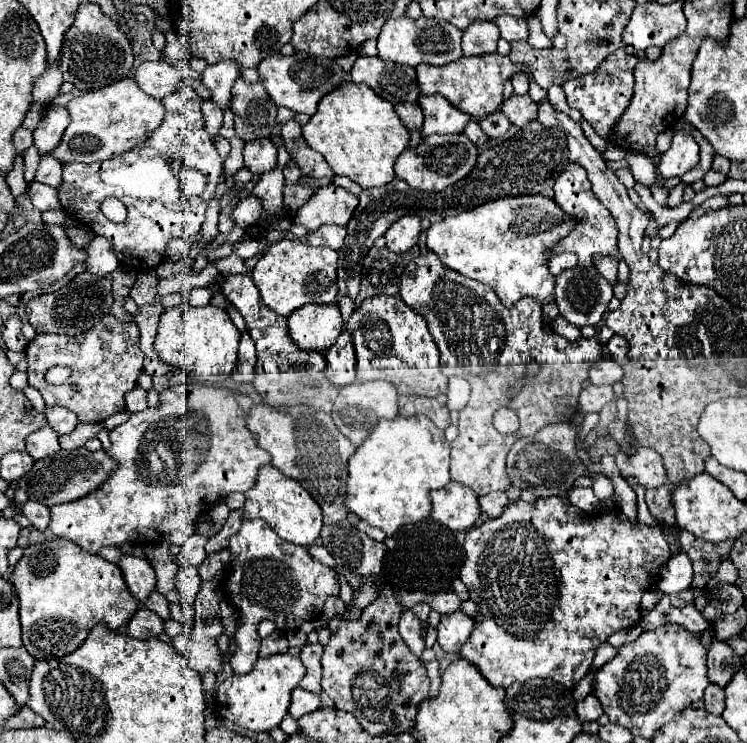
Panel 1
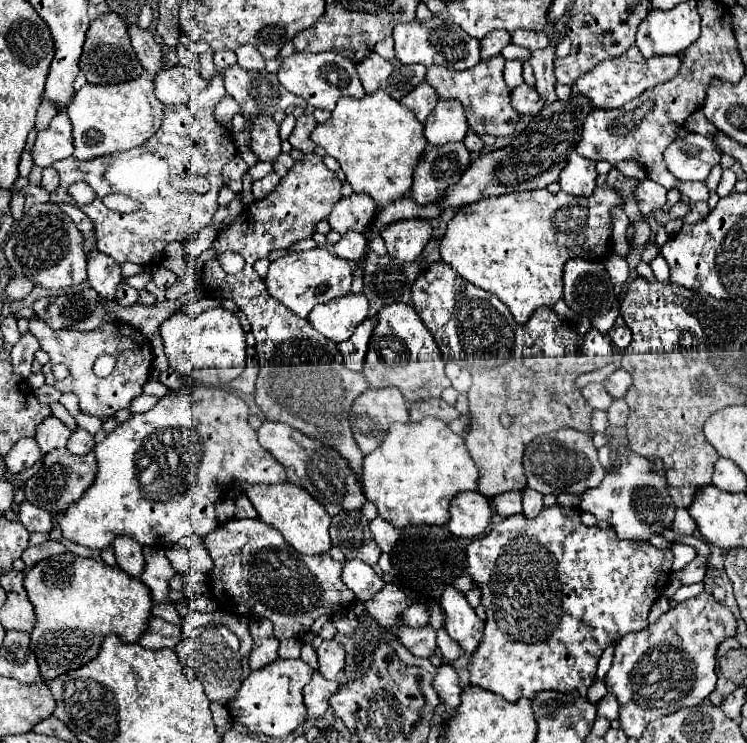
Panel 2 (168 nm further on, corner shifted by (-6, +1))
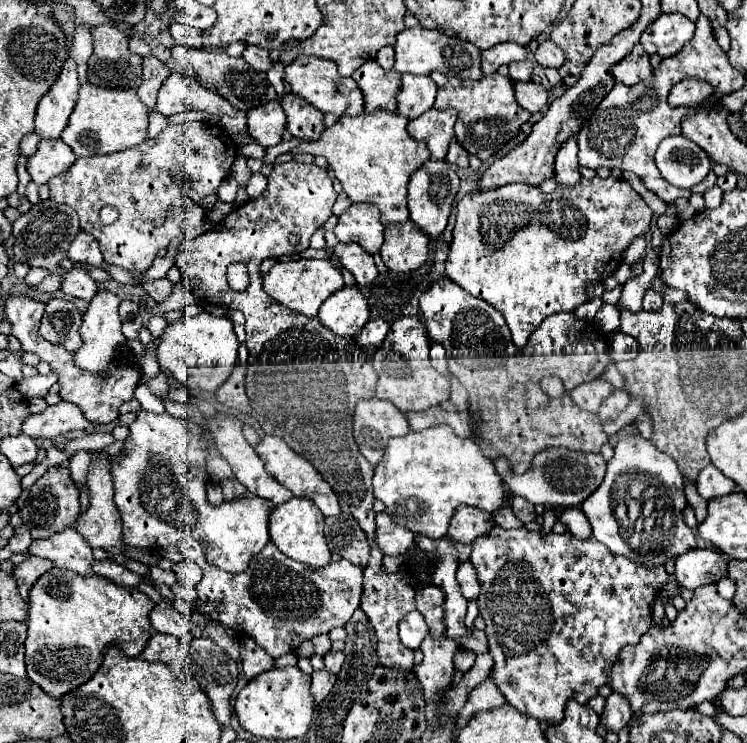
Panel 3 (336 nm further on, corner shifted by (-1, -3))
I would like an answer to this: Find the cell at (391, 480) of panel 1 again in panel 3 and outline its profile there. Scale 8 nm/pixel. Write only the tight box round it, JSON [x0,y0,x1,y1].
[372,425,504,539]

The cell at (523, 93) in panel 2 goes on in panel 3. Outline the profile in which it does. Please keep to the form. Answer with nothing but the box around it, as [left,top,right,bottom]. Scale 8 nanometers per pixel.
[514,81,548,113]

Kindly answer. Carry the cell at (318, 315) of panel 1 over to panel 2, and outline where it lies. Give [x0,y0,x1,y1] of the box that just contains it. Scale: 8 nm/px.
[309,293,369,341]

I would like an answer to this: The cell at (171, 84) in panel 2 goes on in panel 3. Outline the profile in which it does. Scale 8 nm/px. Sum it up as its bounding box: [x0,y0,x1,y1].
[156,73,246,135]

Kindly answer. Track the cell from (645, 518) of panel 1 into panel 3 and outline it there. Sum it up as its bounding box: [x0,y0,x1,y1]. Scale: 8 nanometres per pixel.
[676,547,728,589]

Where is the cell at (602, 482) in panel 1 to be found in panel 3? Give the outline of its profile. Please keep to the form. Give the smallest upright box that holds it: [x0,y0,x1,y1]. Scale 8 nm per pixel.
[496,447,606,509]

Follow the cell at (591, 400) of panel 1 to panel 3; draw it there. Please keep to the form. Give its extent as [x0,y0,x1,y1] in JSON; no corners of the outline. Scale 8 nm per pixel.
[570,379,612,413]

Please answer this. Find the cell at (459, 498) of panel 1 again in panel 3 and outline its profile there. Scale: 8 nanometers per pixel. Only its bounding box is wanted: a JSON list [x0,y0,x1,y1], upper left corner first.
[448,505,494,543]

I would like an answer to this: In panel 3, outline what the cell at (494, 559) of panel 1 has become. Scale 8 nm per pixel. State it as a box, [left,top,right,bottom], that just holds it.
[470,525,668,723]

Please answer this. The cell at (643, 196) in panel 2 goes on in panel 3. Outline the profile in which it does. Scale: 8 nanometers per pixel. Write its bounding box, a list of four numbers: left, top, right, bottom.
[446,179,652,347]

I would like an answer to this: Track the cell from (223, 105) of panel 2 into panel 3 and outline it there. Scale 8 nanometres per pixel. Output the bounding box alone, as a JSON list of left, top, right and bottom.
[246,103,286,147]

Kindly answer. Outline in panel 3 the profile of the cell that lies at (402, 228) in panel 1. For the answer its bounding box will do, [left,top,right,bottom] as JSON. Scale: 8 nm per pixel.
[380,219,428,271]

